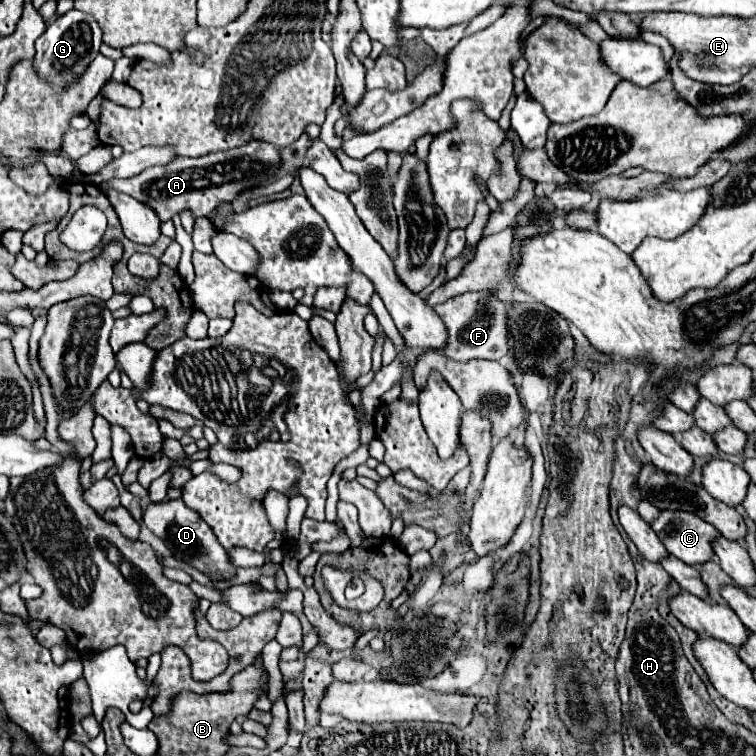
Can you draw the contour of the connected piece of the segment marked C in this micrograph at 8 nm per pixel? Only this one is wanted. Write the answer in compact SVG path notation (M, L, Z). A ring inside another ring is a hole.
M662 511L652 523L652 529L668 553L688 565L704 565L714 559L712 543L720 537L718 529L708 521L702 521L696 513Z

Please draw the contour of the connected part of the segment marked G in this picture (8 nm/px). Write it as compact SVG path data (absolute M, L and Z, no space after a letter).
M70 9L68 13L60 15L54 23L46 27L46 31L36 41L36 55L34 55L34 69L42 81L46 81L52 87L70 87L82 73L88 69L88 65L98 55L98 49L102 45L102 31L92 15L86 15L84 11Z

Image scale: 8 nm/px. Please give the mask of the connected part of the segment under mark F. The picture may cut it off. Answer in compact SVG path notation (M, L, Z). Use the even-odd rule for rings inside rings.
M472 291L452 297L446 303L436 305L434 311L438 313L438 317L442 317L448 331L446 349L438 349L438 353L454 361L470 361L470 359L498 361L508 353L506 307L500 305L500 301L496 301L496 297L492 297L488 291Z

